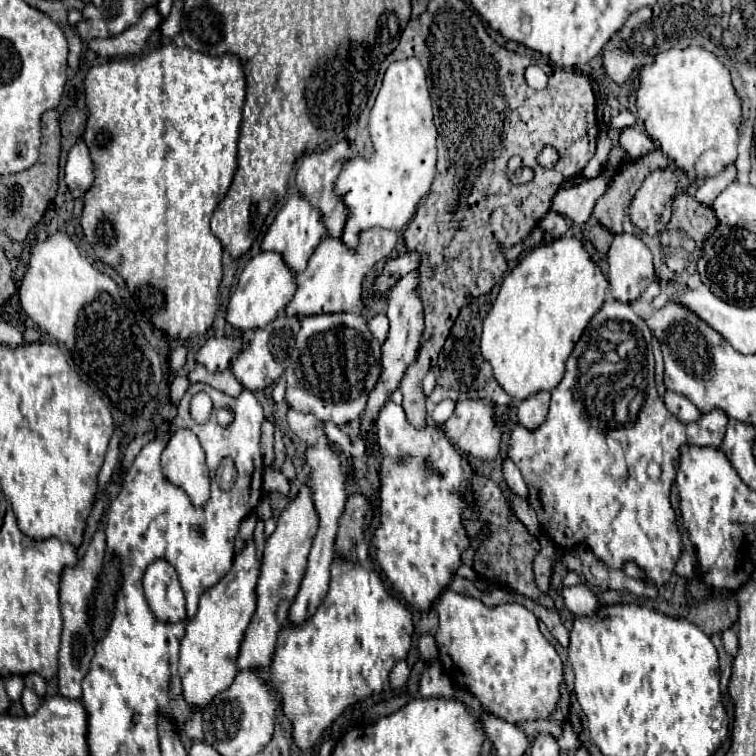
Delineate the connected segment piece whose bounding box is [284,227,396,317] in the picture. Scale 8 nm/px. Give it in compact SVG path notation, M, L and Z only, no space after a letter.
M366 229L358 233L358 245L348 247L340 237L324 237L322 243L316 247L314 255L310 257L306 269L296 275L298 291L290 305L286 307L286 315L320 315L320 313L344 313L356 311L360 313L362 307L362 285L366 277L376 269L376 265L386 259L392 249L396 247L396 233L388 229Z

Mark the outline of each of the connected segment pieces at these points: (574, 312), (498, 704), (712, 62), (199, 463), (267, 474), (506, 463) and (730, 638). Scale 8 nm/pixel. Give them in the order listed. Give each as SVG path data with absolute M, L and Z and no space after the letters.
M560 237L532 249L502 281L492 311L484 319L480 351L482 357L492 365L496 381L516 403L538 393L540 389L552 391L560 383L566 359L570 357L576 341L580 339L590 319L602 307L608 289L610 289L608 277L590 259L584 243L578 237Z
M446 589L436 601L434 609L440 615L440 627L436 631L436 645L440 651L440 661L444 671L448 671L450 679L460 687L468 687L482 705L510 721L518 723L522 719L548 719L556 703L560 699L560 683L562 683L562 661L556 649L548 643L548 639L538 629L538 619L526 607L518 603L502 603L496 607L486 607L480 599L458 595Z
M670 49L656 55L654 65L646 65L640 71L640 87L636 91L636 107L638 115L646 125L646 133L652 141L660 143L662 153L674 159L674 163L686 173L688 181L708 179L718 175L724 167L736 161L736 145L738 145L738 127L742 121L740 113L740 97L732 87L732 79L728 69L718 61L716 55L700 49Z
M188 429L176 431L164 453L162 471L178 487L182 487L196 507L202 507L210 497L210 477L200 441Z
M264 467L262 487L264 487L264 491L280 491L282 495L288 495L288 493L290 493L288 479L282 477L282 473L278 473L278 471L272 469L272 467Z
M502 459L502 477L504 477L504 483L508 485L508 489L514 495L528 497L528 487L524 483L524 477L522 477L520 469L510 459Z
M726 629L722 633L722 643L724 643L724 649L730 655L736 655L736 651L738 651L738 635L734 633L734 629Z

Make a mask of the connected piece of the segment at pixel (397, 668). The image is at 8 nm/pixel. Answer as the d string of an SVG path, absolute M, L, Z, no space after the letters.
M398 661L398 663L394 665L394 669L390 671L390 685L392 685L394 689L404 687L406 681L408 681L408 675L410 675L410 669L408 669L406 661Z

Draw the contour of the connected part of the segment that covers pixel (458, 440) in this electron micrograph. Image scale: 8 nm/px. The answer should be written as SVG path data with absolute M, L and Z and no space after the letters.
M458 399L452 417L442 425L446 437L456 445L456 449L472 459L494 461L500 453L500 439L504 433L502 409L488 399Z

